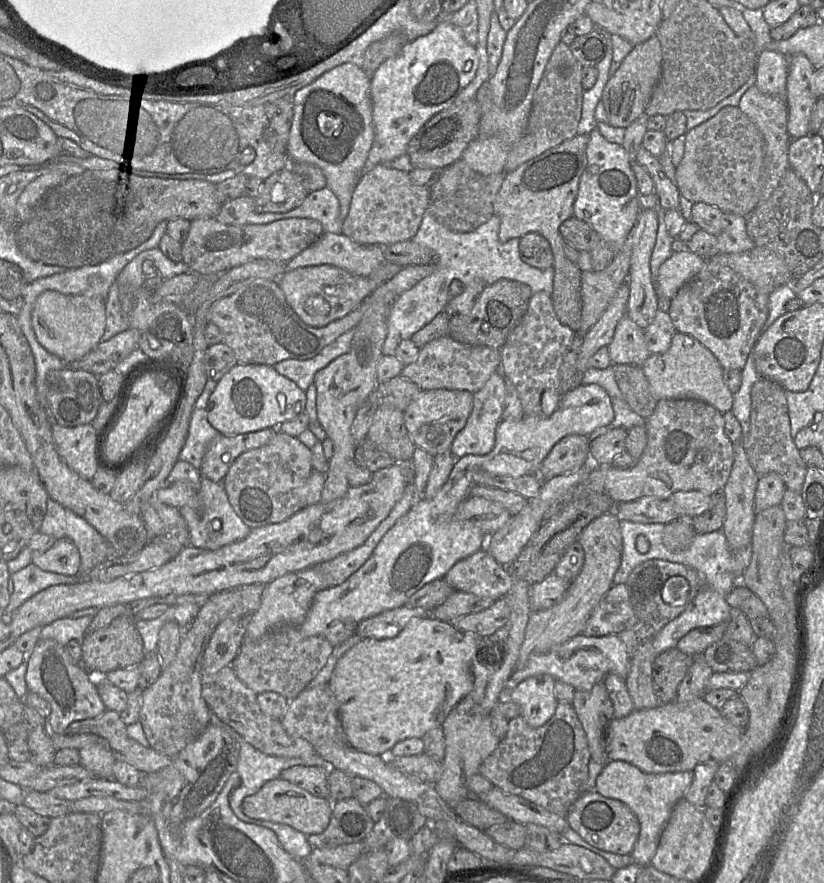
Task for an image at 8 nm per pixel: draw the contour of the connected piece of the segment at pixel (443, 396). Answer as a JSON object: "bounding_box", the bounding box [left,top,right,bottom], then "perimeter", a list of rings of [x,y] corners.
{"bounding_box":[403,390,473,457],"perimeter":[[[421,390],[403,411],[407,431],[418,448],[433,457],[450,452],[456,435],[464,428],[473,408],[473,393],[463,390]]]}

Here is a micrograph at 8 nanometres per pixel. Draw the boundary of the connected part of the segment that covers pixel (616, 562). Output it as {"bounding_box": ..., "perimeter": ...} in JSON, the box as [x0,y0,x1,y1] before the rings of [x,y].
{"bounding_box":[517,512,622,668],"perimeter":[[[606,512],[592,520],[581,531],[577,541],[584,551],[583,566],[557,604],[548,609],[533,611],[529,615],[517,668],[524,667],[531,655],[545,653],[553,646],[583,633],[593,610],[613,585],[615,573],[621,563],[622,535],[619,523],[620,520],[614,513]]]}

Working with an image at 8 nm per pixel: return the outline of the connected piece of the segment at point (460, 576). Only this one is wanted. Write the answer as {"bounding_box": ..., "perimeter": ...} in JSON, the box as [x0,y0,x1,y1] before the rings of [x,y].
{"bounding_box":[443,549,514,601],"perimeter":[[[485,549],[458,561],[443,577],[456,591],[475,594],[494,601],[510,590],[514,578]]]}

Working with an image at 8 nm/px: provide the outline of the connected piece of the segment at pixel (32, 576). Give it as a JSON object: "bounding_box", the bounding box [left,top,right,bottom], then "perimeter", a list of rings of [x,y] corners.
{"bounding_box":[5,563,83,617],"perimeter":[[[30,563],[23,569],[13,573],[14,592],[5,610],[5,615],[10,617],[25,601],[40,591],[59,584],[74,584],[83,578],[81,576],[67,576],[40,569]]]}

